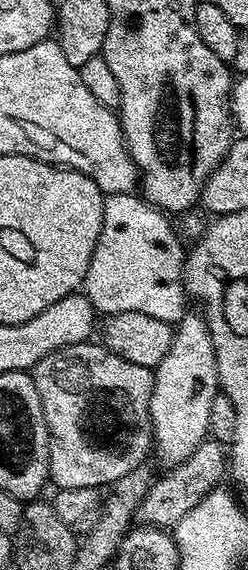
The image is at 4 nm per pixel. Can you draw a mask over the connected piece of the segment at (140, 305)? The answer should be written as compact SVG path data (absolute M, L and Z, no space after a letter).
M135 193L107 195L104 199L102 232L98 236L98 244L84 277L83 293L101 315L142 312L146 316L154 316L154 320L166 320L175 324L186 313L186 295L182 281L186 254L183 249L180 251L180 245L181 239L165 211L157 210Z

